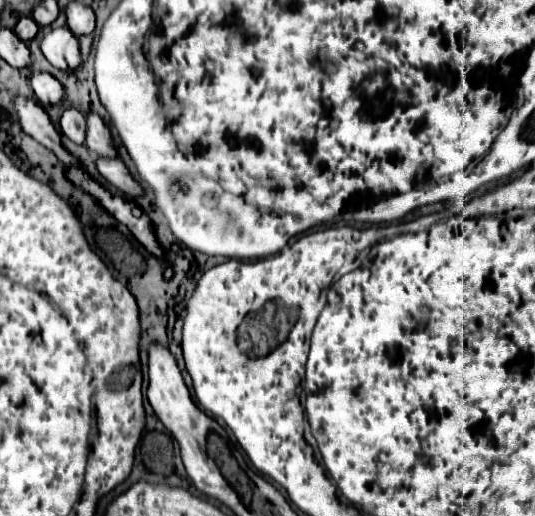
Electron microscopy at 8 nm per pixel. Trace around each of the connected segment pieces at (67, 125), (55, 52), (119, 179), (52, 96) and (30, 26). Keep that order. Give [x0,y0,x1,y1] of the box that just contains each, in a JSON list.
[[61,108,87,144],[41,28,83,70],[97,158,145,198],[31,74,65,104],[15,18,39,42]]

